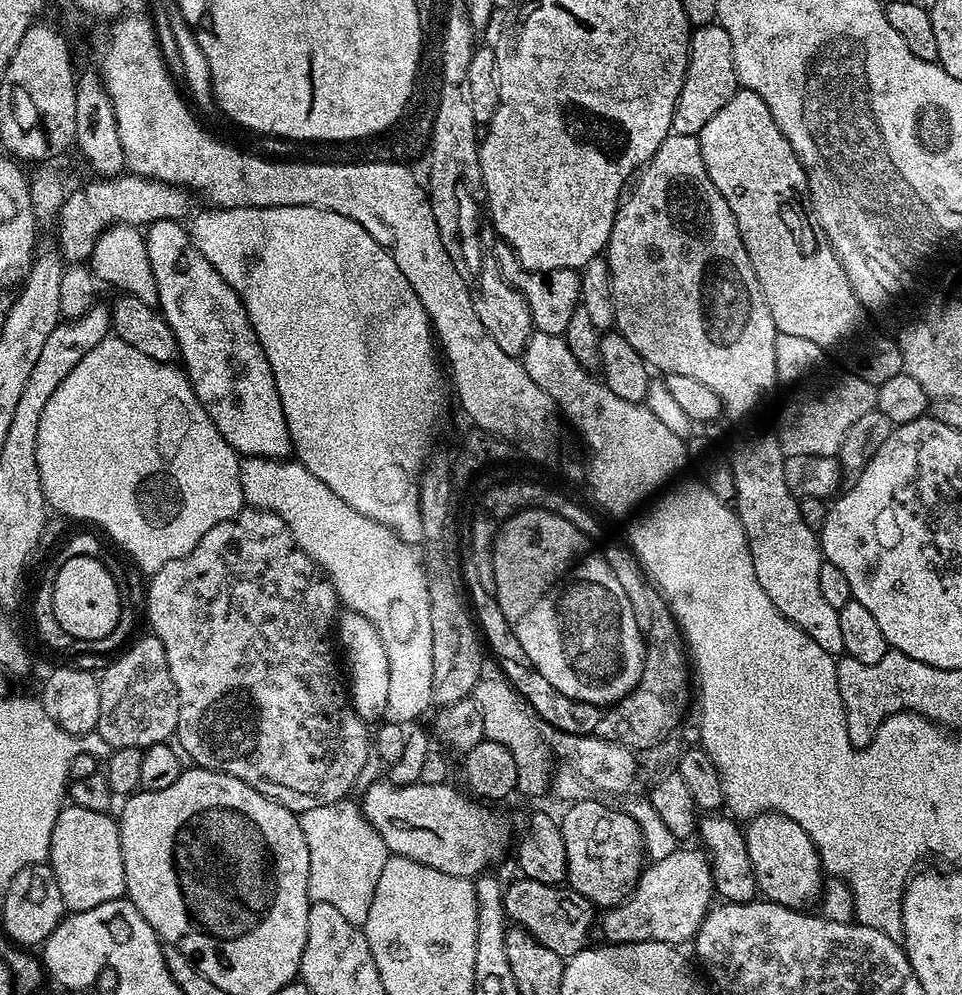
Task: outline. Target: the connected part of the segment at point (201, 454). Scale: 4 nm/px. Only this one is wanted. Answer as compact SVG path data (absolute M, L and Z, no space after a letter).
M109 334L105 340L98 342L98 346L94 346L94 350L90 350L90 354L86 354L86 358L82 358L82 362L78 362L78 366L74 366L70 374L66 374L62 386L58 386L54 394L50 394L50 402L46 402L46 410L42 410L42 422L38 422L36 465L45 501L65 518L73 516L76 520L89 520L90 523L105 528L109 538L114 543L121 544L145 574L162 570L166 562L174 562L188 556L194 546L202 542L206 530L214 530L218 522L233 520L240 513L240 509L245 507L240 481L240 461L241 457L221 438L210 414L206 414L206 410L198 402L192 385L188 383L187 375L175 363L158 362L142 354L142 350L134 350L134 346L122 342L114 334Z

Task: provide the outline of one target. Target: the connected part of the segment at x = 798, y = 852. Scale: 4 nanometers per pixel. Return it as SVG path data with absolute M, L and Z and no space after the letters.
M763 812L760 816L751 817L747 824L744 841L746 850L750 854L750 862L754 866L754 878L760 887L759 895L787 908L811 909L811 904L813 903L813 907L821 899L826 887L826 873L810 834L806 834L806 830L802 830L802 826L798 826L798 822L777 812Z

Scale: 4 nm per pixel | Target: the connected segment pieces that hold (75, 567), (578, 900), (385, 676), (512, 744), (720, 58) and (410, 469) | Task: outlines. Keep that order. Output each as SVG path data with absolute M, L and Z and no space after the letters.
M88 556L72 557L57 570L53 590L54 616L73 641L101 642L118 625L120 614L119 588L104 565L103 559Z
M517 878L504 889L504 915L513 925L525 928L546 950L570 957L589 947L588 935L598 924L597 909L582 894L570 886L543 884Z
M345 611L338 620L338 644L342 649L342 656L348 659L346 664L346 684L350 689L350 699L356 713L364 721L379 721L386 710L386 694L390 694L390 662L386 658L386 648L382 646L382 638L372 622L362 614Z
M498 666L493 667L493 670L491 668L484 670L481 681L476 684L472 699L482 714L485 739L501 742L514 757L514 764L517 767L517 791L530 798L544 795L552 784L550 772L554 763L551 757L546 756L544 730L548 723L526 702L522 694L514 690L513 684Z
M719 22L701 24L691 29L688 37L688 69L678 94L678 102L672 119L672 132L699 137L702 126L730 102L738 90L734 70L734 46L730 46L730 34L722 30Z
M282 206L281 208L209 207L207 211L208 212L197 211L195 215L191 217L190 231L192 233L192 241L194 242L194 246L198 246L198 250L202 250L206 262L210 262L210 266L214 266L214 270L218 270L218 274L222 274L222 278L226 278L226 282L240 295L240 301L246 306L246 314L254 326L254 334L258 338L258 342L262 346L262 350L266 354L266 358L272 367L272 373L274 374L276 385L278 386L278 398L282 398L282 410L286 414L286 422L290 430L292 451L298 457L299 463L304 464L306 470L310 470L310 474L314 474L314 478L322 478L322 482L326 482L326 486L330 486L330 490L334 490L334 494L338 494L338 498L342 498L342 502L346 502L346 506L352 507L353 510L358 510L358 514L364 515L365 518L374 518L374 522L386 526L392 532L395 532L397 536L401 536L407 544L413 546L419 545L419 543L424 540L422 510L418 506L418 498L420 497L420 477L426 467L426 461L430 456L428 447L432 444L432 431L435 430L436 423L440 420L440 411L444 408L444 384L446 388L446 380L445 377L444 380L440 377L440 368L442 372L442 364L438 359L438 344L434 339L432 321L428 319L428 311L422 306L418 294L414 294L410 282L406 282L402 270L398 270L398 266L394 262L392 255L388 253L388 249L383 248L378 242L374 242L374 238L370 238L370 234L366 234L366 230L362 230L362 226L358 226L358 222L354 222L350 218L342 218L342 214L338 214L337 212L322 210L321 208L311 208L310 206Z

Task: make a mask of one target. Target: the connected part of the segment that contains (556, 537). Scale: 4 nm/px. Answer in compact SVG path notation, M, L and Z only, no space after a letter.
M541 508L514 513L500 525L492 542L496 598L514 630L514 638L518 638L523 659L533 664L554 690L566 694L566 698L580 706L613 706L639 684L644 640L630 607L630 598L626 598L626 590L622 590L618 578L614 578L614 570L610 570L603 555L595 552L592 546L591 539L558 514Z

